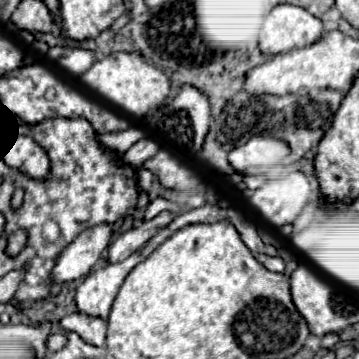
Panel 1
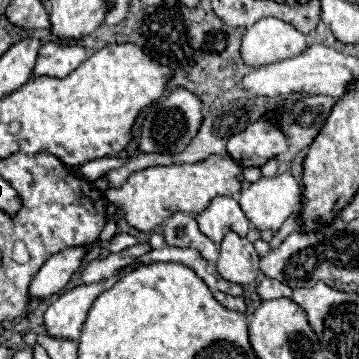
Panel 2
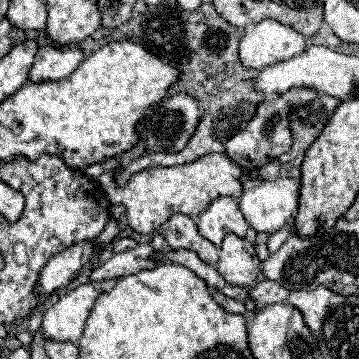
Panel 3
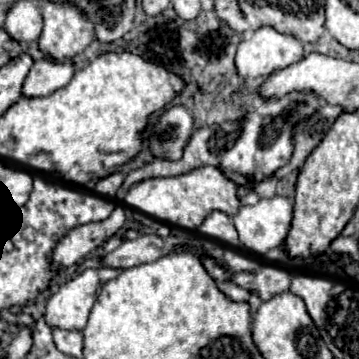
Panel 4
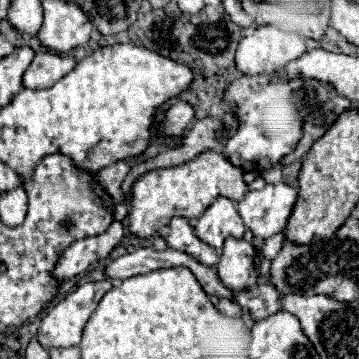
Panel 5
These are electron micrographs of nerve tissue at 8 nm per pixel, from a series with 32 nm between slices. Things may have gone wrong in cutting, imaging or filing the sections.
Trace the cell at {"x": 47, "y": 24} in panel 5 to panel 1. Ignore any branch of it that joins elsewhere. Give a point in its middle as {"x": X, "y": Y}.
{"x": 86, "y": 10}

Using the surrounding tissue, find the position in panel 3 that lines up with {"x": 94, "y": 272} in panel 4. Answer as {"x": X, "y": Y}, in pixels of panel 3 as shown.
{"x": 90, "y": 286}

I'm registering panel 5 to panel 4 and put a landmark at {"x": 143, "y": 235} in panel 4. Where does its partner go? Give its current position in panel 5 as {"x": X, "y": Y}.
{"x": 139, "y": 246}

